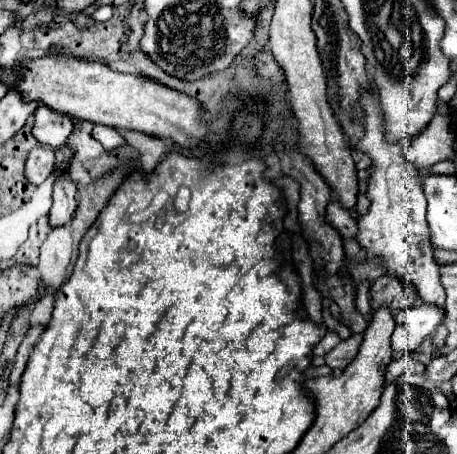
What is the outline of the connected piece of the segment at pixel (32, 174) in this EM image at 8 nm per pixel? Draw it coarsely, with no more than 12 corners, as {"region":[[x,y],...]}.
{"region":[[30,150],[26,178],[42,184],[56,168],[54,150]]}

